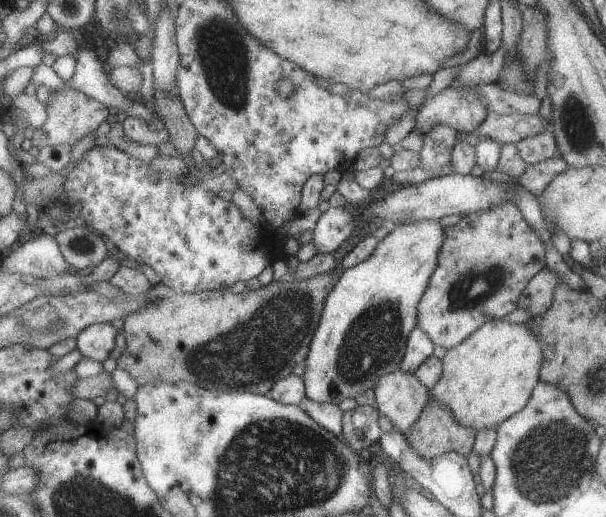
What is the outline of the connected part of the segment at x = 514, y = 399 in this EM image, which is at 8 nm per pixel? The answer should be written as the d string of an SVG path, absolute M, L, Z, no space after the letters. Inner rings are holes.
M504 319L490 320L482 324L476 332L465 338L458 346L449 348L441 360L443 364L442 378L429 388L431 398L448 406L458 424L474 428L476 431L488 427L496 427L520 412L528 404L534 386L540 382L542 368L542 346L538 336L524 323L510 323Z

